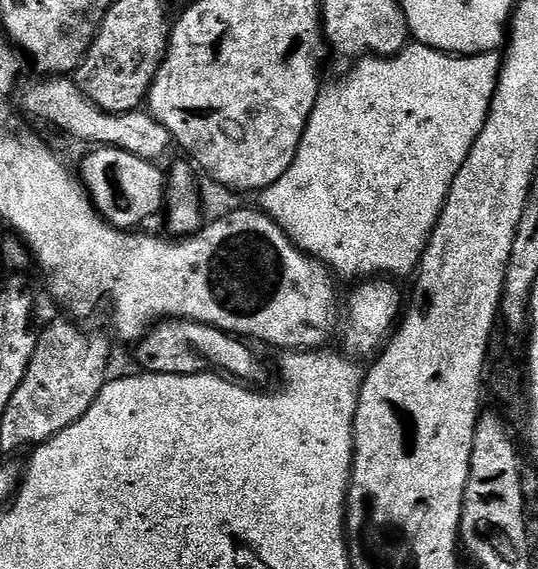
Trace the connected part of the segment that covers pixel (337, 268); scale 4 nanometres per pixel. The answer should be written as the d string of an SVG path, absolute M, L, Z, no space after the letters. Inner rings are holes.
M410 44L398 54L359 58L351 66L354 67L335 86L330 86L327 90L325 87L319 93L312 108L312 116L304 128L296 160L292 160L288 172L284 172L284 176L280 176L276 184L261 191L261 209L294 241L296 246L315 258L317 262L323 262L330 273L339 279L374 280L379 276L389 276L394 280L406 277L409 279L417 271L418 263L422 261L422 254L426 251L426 245L430 242L430 234L440 220L446 197L452 188L452 180L456 180L456 172L460 172L464 160L468 160L468 152L476 136L480 136L484 128L496 92L498 77L502 71L502 59L494 52L459 56L445 54L443 50L434 50L431 46Z

